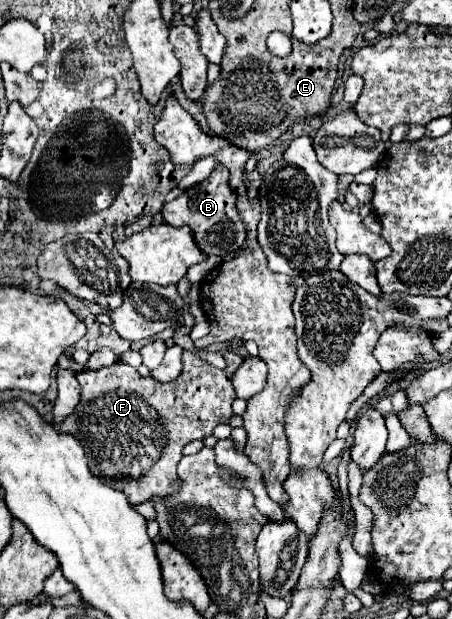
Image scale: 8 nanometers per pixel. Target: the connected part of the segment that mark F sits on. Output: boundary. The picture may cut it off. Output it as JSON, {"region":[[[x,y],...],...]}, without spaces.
{"region":[[[184,352],[182,356],[182,372],[172,382],[158,382],[154,378],[144,378],[136,372],[136,368],[114,362],[112,366],[100,370],[84,370],[76,378],[82,386],[80,406],[60,424],[60,432],[72,434],[80,440],[82,448],[88,456],[90,470],[102,478],[104,484],[124,492],[130,504],[140,504],[150,500],[152,496],[166,496],[178,492],[178,476],[176,464],[182,458],[182,448],[192,440],[204,440],[212,434],[218,424],[228,424],[232,418],[232,402],[236,400],[236,392],[232,388],[232,376],[244,362],[244,356],[238,352],[224,352],[226,368],[216,368],[210,362],[202,360],[194,352]]]}

